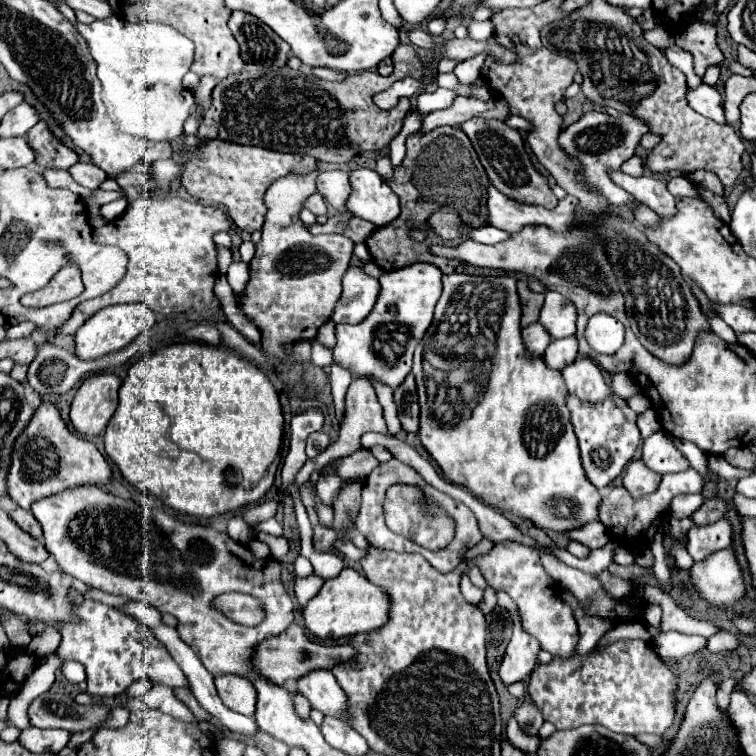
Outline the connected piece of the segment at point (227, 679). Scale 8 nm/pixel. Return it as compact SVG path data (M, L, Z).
M224 674L214 680L216 690L224 702L234 712L240 712L244 716L254 716L256 712L256 688L254 684L244 676L232 676Z

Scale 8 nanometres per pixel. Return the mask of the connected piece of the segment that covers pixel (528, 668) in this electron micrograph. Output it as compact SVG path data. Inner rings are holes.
M496 592L496 598L498 598L498 604L508 608L508 612L514 618L514 634L506 648L502 664L500 664L500 678L506 686L510 686L510 684L528 680L528 676L532 674L532 670L536 666L536 656L540 650L540 644L536 644L536 640L520 628L516 604L512 602L512 598L506 592Z

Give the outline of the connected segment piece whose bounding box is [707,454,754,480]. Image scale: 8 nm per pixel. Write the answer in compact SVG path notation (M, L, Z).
M709 454L707 457L708 469L711 475L717 475L721 479L739 480L744 476L750 476L754 474L754 470L744 470L733 467L728 464L722 455Z

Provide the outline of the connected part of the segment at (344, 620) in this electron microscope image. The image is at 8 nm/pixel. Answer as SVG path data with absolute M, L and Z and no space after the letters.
M344 566L336 578L324 582L322 590L304 606L306 628L318 638L350 638L360 632L372 632L388 622L390 596L366 576Z

